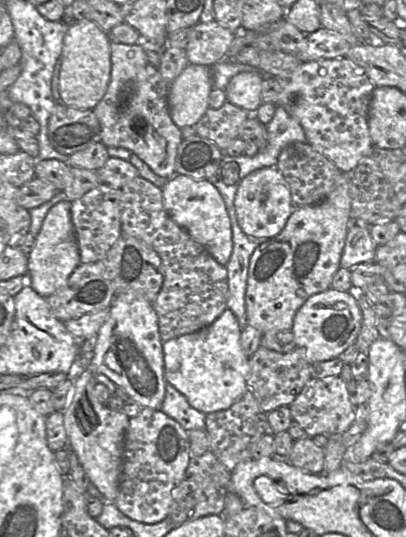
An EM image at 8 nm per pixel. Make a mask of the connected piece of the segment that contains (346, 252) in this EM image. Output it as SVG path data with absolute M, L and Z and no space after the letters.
M350 218L340 267L350 269L361 263L375 261L377 246L370 235L369 227L359 227Z

